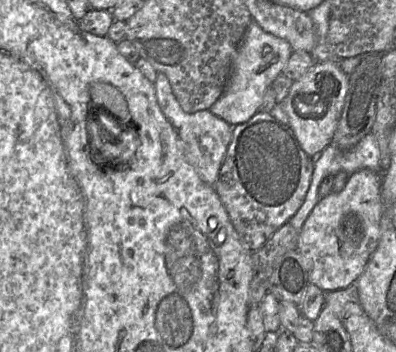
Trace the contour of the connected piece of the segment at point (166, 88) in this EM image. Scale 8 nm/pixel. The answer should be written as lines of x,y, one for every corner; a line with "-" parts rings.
158,73
154,84
158,105
164,116
176,130
182,142
187,161
195,168
206,184
214,187
219,178
234,126
229,125
223,119
210,112
210,110
201,110
195,113
186,112
173,94
169,79
165,74

